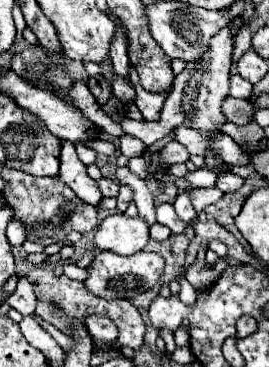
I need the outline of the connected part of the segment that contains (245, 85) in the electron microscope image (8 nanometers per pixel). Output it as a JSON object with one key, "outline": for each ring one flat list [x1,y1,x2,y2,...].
{"outline":[[231,75,231,87,229,87,229,95,237,97,237,99,249,99,253,93,253,85,245,79,241,79,239,75]]}

